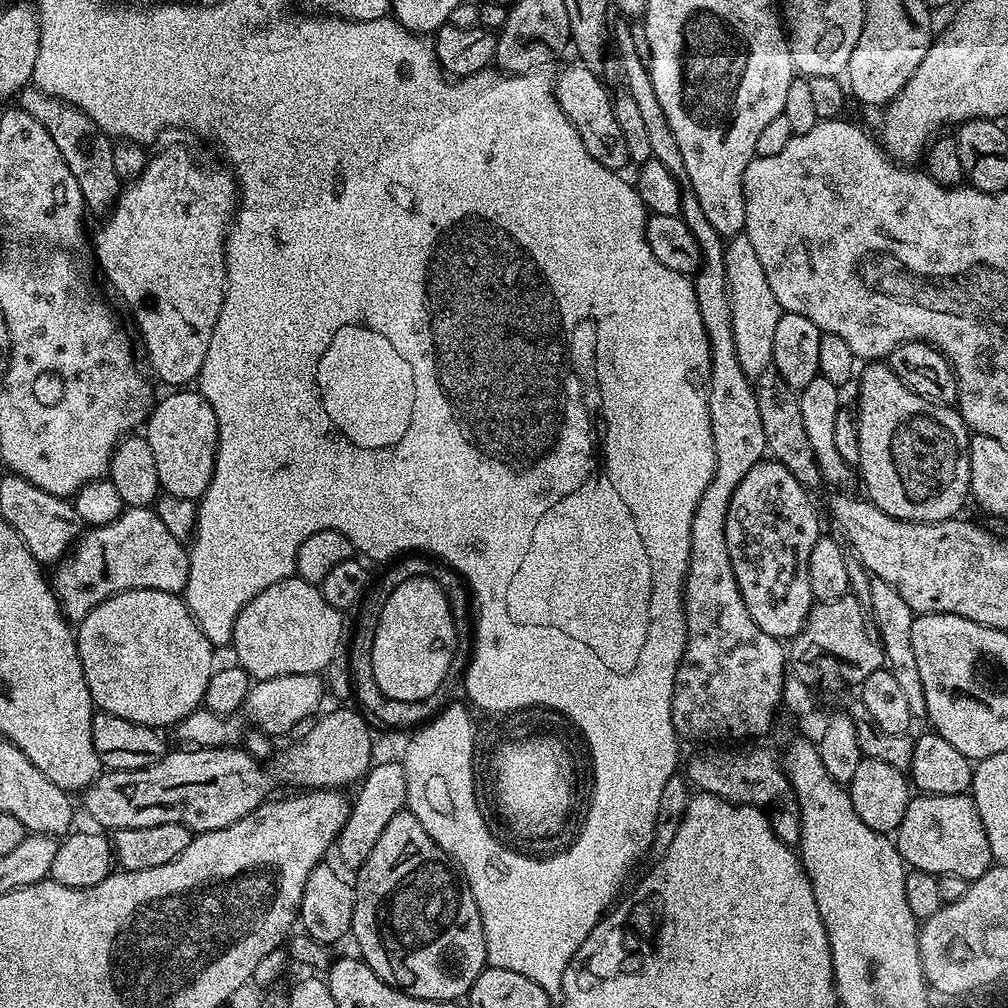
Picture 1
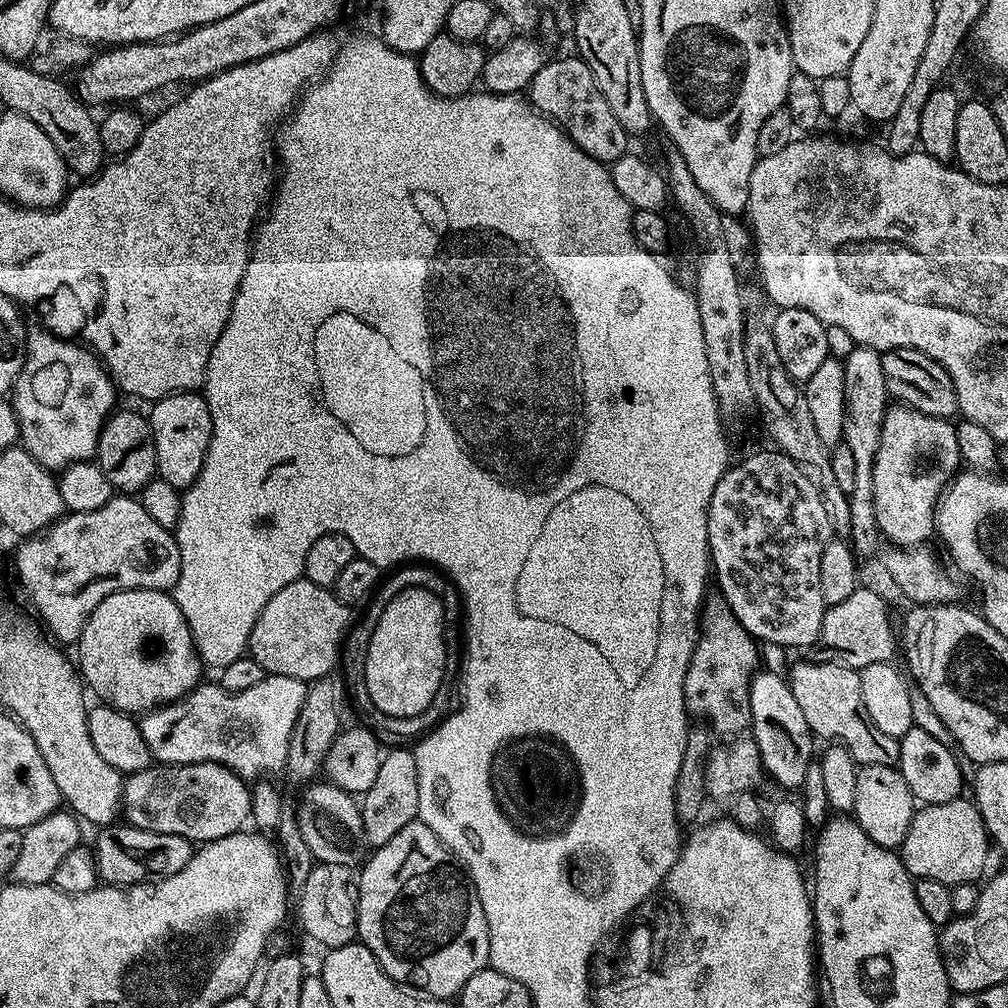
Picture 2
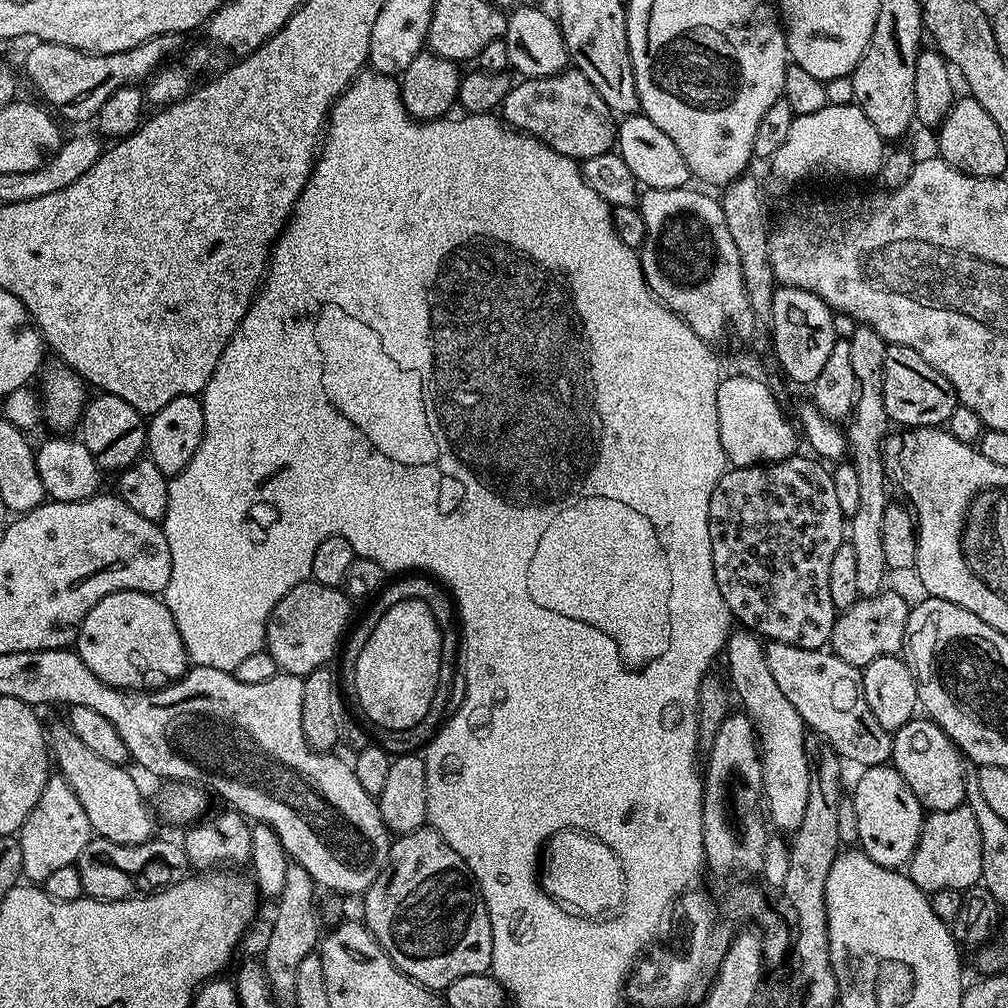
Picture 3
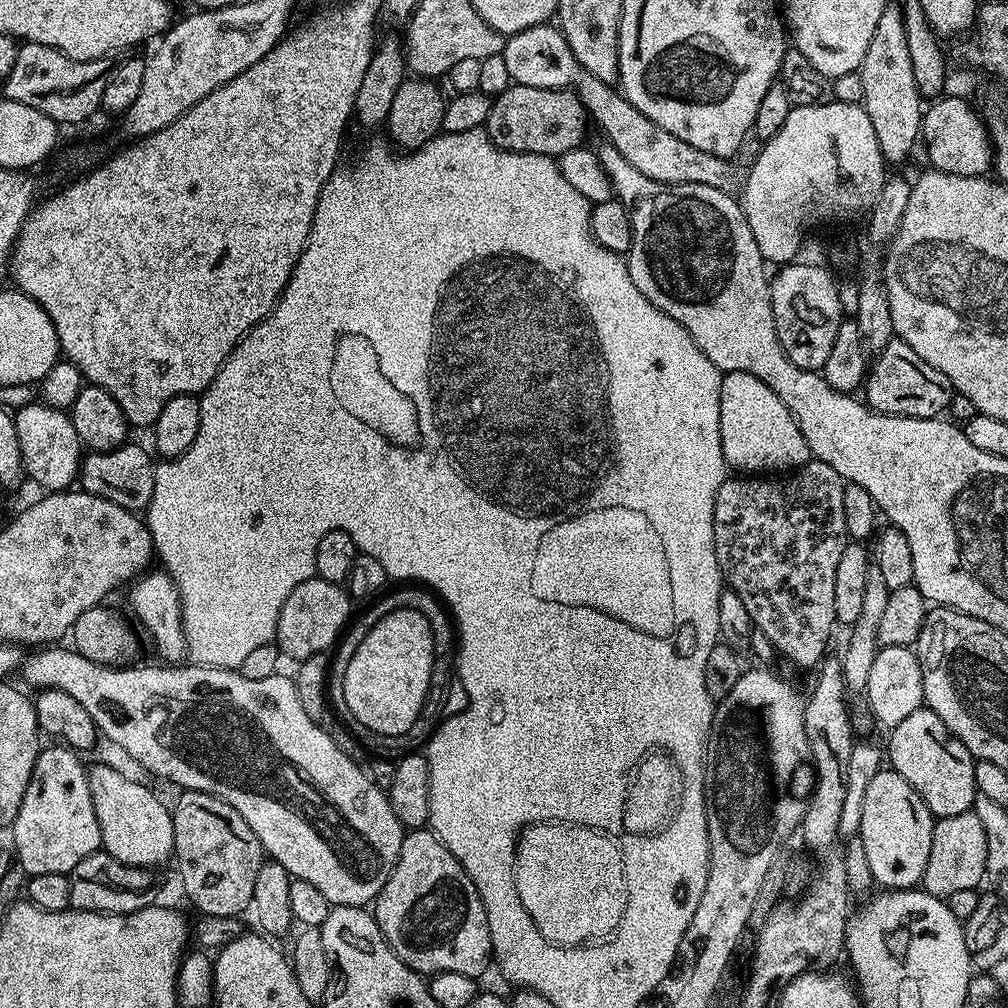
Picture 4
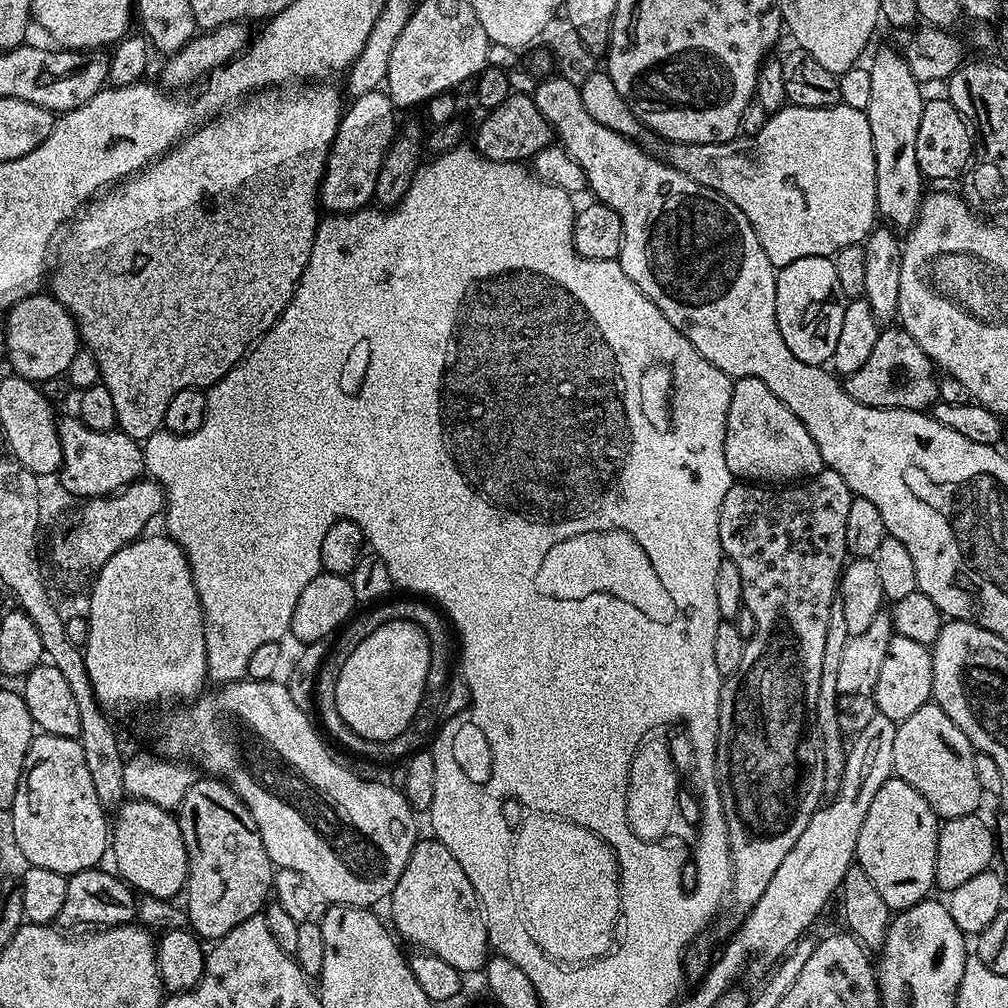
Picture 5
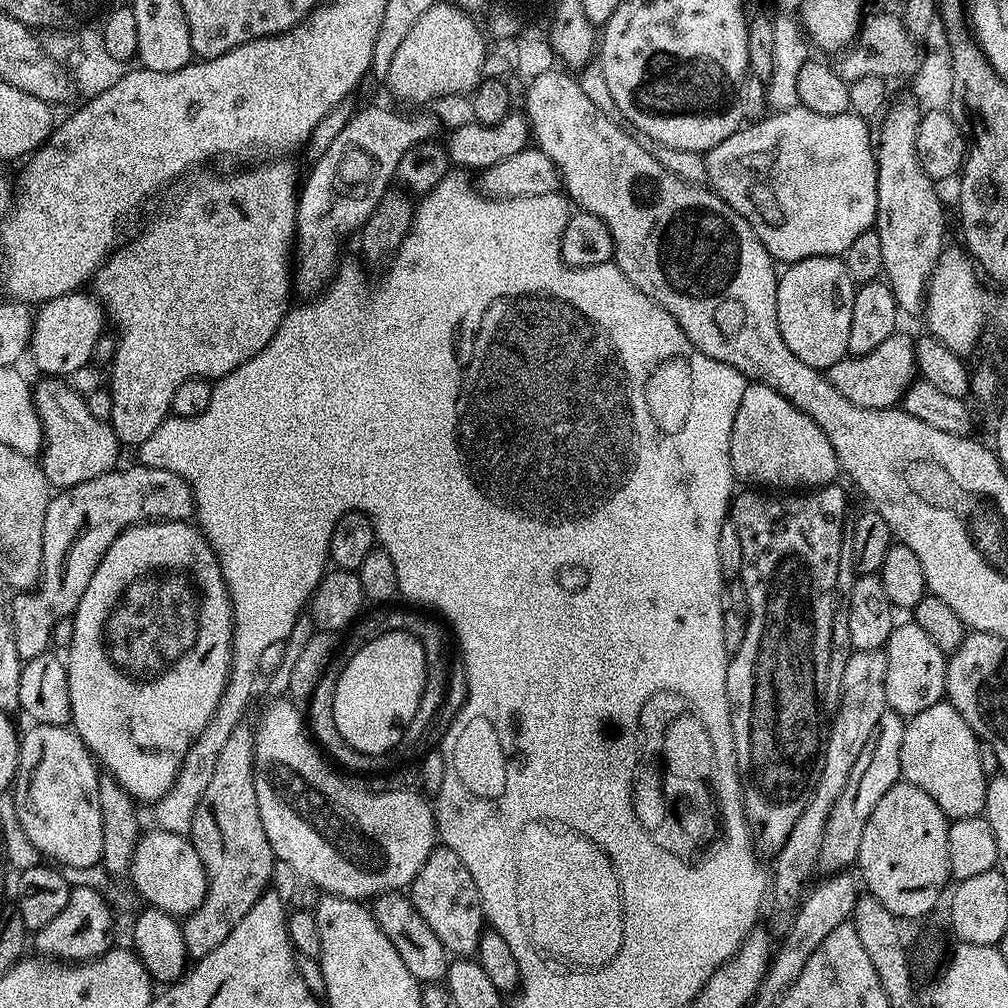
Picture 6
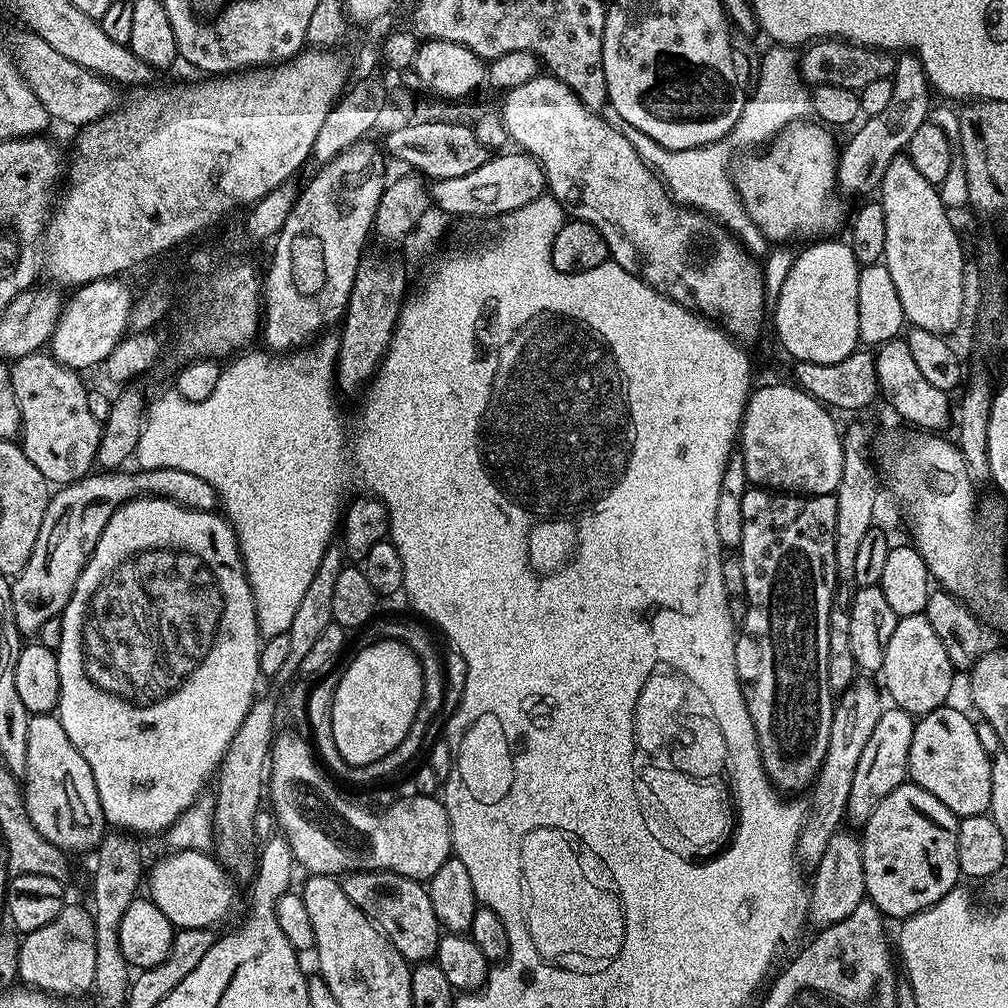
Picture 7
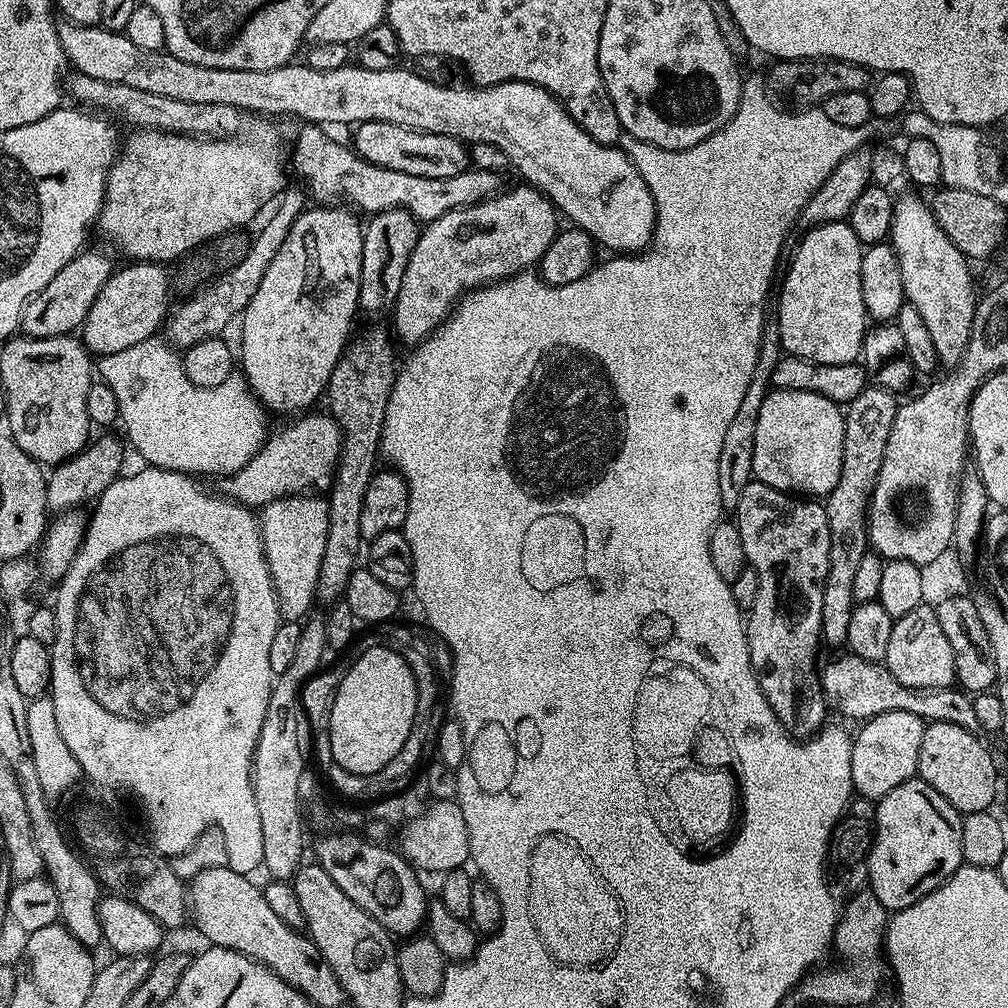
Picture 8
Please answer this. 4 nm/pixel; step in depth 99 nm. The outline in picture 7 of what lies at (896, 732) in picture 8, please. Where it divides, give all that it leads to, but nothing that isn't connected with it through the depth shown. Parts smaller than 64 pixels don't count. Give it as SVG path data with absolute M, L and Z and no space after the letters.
M895 706L885 707L882 718L878 718L878 726L874 726L874 734L870 734L866 747L862 749L858 770L854 770L854 783L850 785L847 819L853 820L856 826L863 826L870 814L874 814L878 802L908 780L910 738L914 738L914 718L911 714Z

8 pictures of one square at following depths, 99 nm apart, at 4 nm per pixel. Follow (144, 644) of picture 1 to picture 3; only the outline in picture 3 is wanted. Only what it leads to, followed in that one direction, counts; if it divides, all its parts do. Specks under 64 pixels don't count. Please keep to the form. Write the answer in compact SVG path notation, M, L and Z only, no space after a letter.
M115 592L102 598L76 629L74 651L104 684L125 690L178 680L190 667L182 634L178 634L170 610L163 599L147 592Z

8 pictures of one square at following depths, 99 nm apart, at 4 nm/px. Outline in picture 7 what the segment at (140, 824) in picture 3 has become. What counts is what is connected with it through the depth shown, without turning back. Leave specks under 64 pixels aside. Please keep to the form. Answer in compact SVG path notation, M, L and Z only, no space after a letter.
M186 850L185 852L168 852L157 862L146 876L147 895L156 903L158 910L170 918L173 929L182 928L212 928L216 926L223 916L228 916L232 912L232 907L236 904L236 888L233 877L229 875L223 864L215 855L208 852L195 852Z

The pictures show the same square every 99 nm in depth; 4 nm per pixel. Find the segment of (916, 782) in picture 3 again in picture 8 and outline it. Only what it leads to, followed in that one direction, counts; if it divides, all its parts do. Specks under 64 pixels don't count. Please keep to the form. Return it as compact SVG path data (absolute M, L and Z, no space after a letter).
M931 722L922 734L922 750L918 750L919 779L925 780L950 806L954 806L962 814L970 812L987 812L996 800L996 764L988 753L988 748L979 740L976 732L967 732L962 726L954 726L950 722Z

